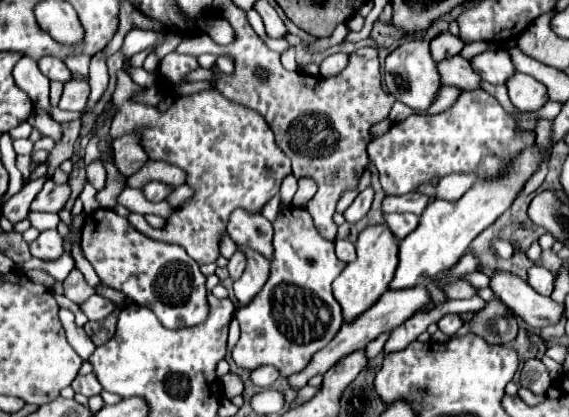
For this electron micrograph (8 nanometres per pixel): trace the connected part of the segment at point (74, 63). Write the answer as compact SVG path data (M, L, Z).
M71 56L65 60L65 64L67 68L73 69L73 72L88 73L90 60L89 56Z

